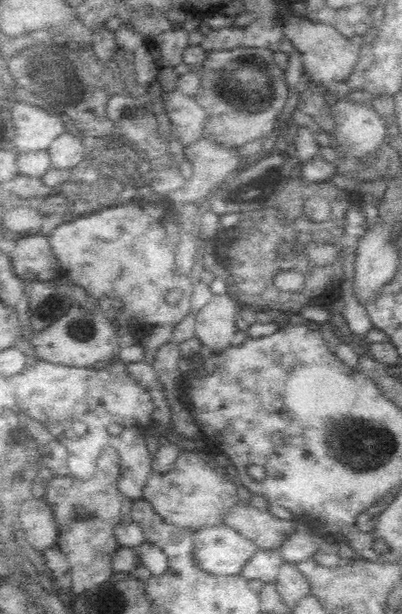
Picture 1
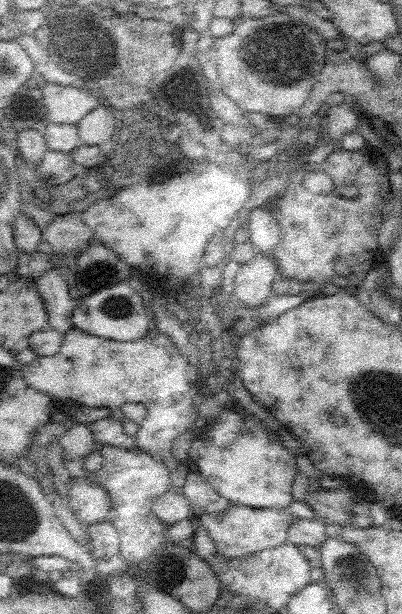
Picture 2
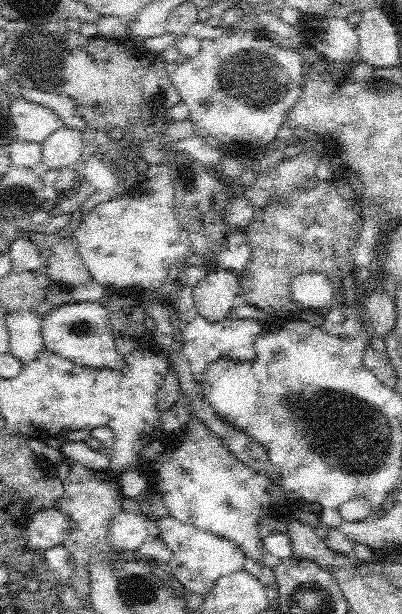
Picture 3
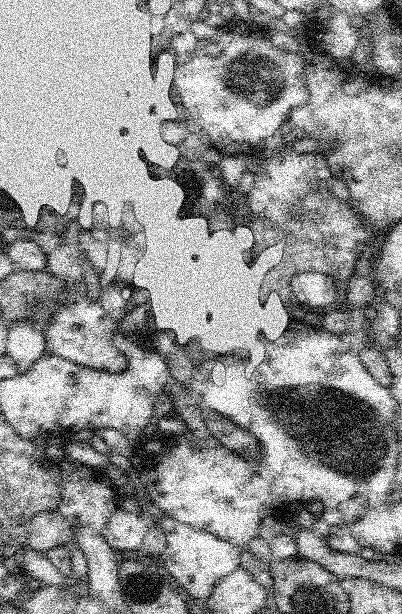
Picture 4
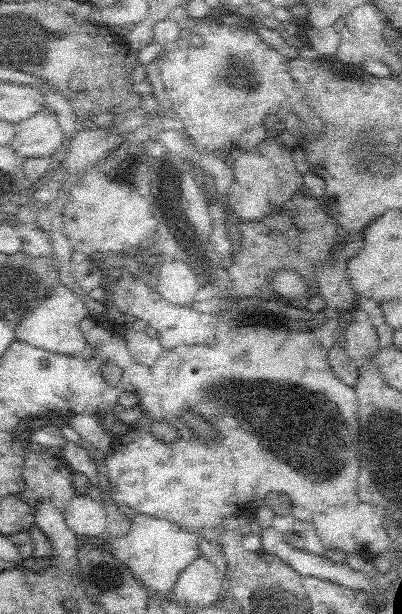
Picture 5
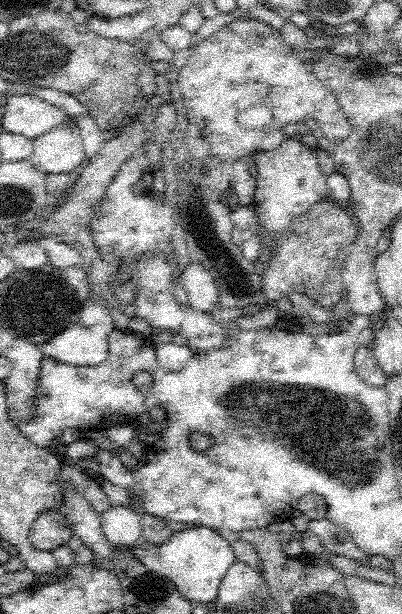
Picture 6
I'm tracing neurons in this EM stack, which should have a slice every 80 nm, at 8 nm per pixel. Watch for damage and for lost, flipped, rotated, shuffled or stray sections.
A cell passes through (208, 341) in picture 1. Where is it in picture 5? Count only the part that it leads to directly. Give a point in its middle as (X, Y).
(178, 284)

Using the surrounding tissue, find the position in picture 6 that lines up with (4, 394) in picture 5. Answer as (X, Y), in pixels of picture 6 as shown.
(36, 410)

